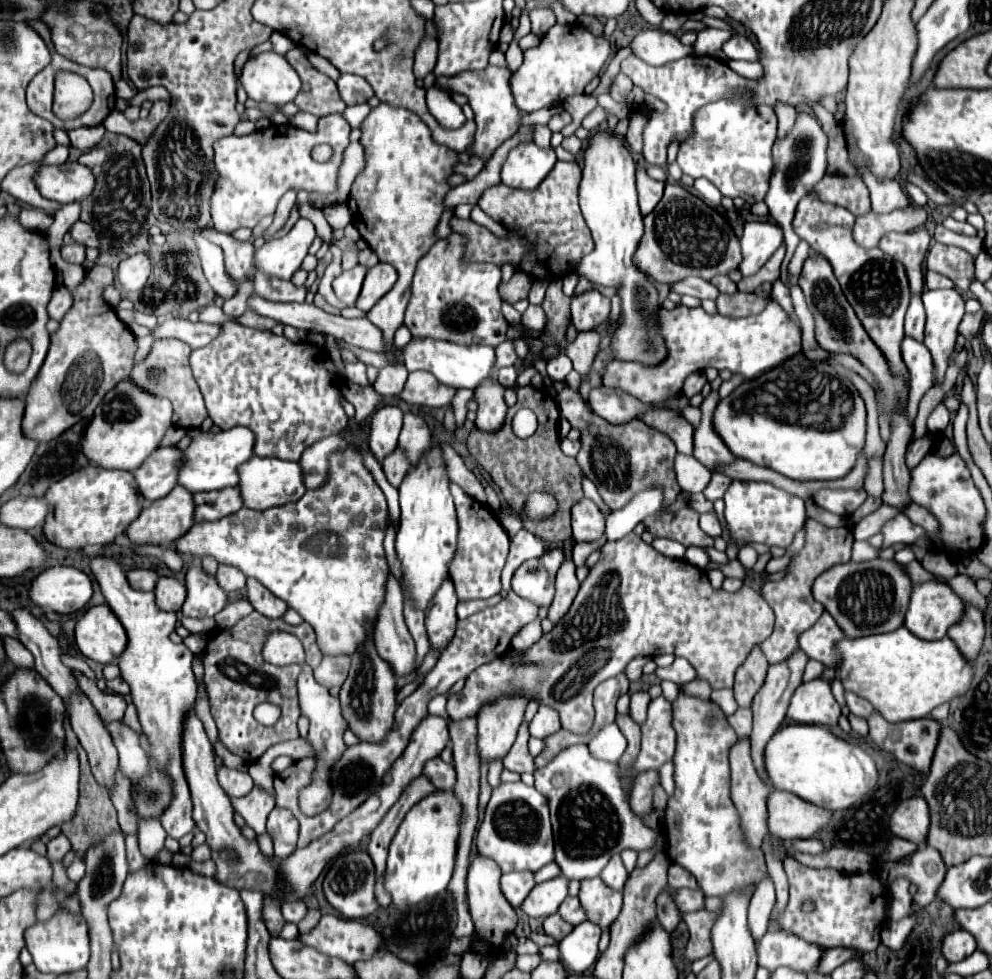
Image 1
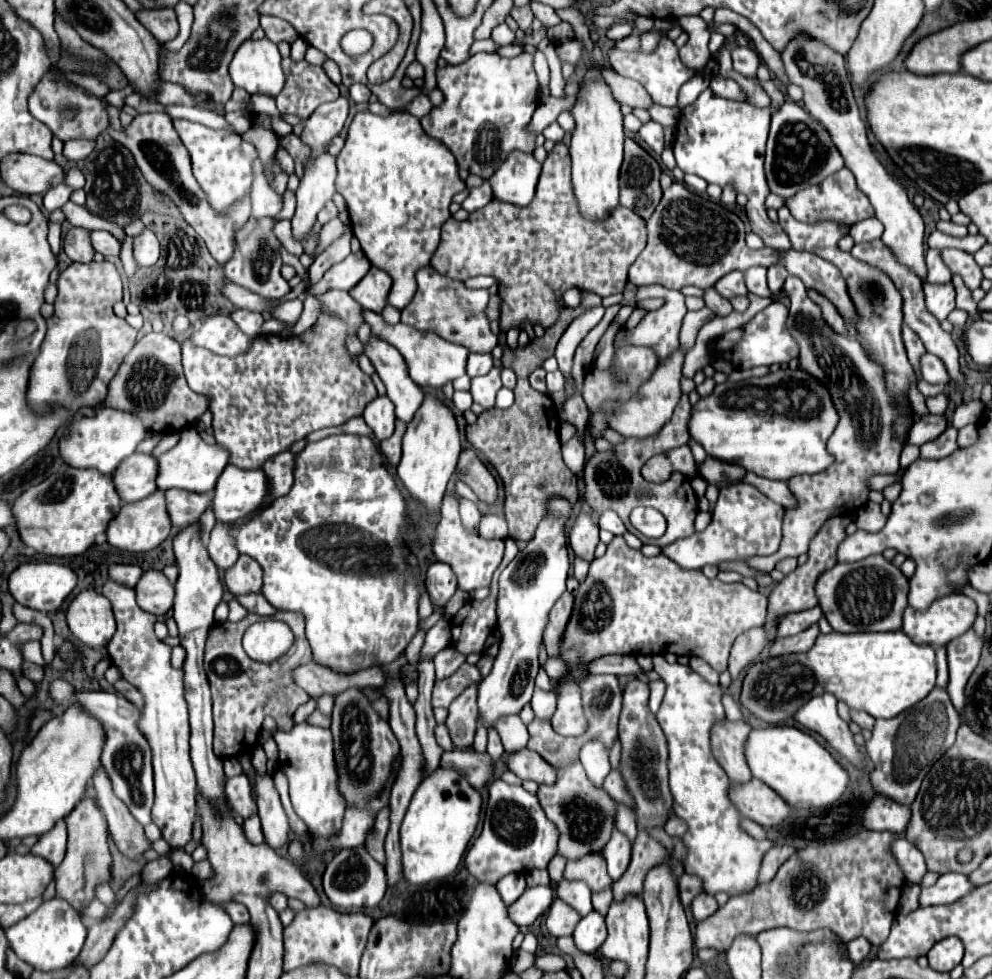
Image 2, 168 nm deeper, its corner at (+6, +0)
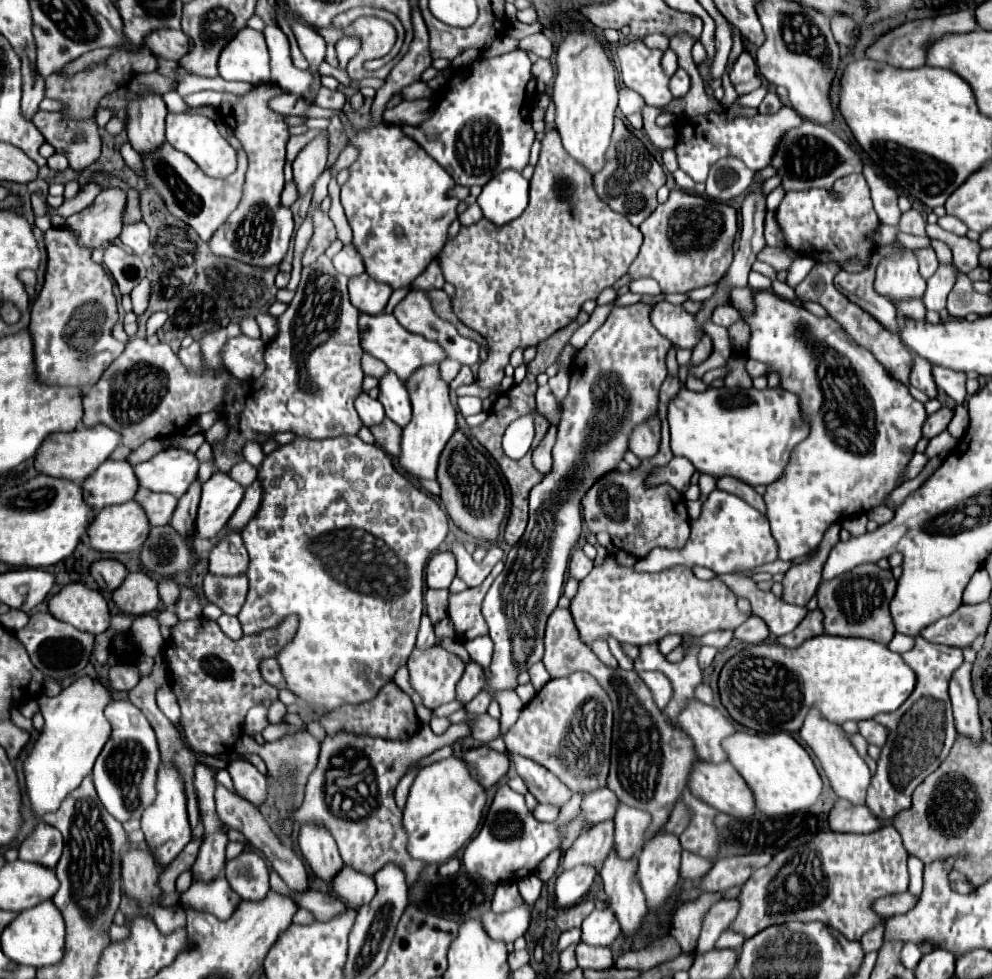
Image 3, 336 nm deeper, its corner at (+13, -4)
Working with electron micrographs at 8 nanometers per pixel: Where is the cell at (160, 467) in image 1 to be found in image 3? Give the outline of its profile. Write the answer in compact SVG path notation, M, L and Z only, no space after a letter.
M106 461L82 483L86 505L92 509L104 509L108 505L120 505L134 497L138 491L138 479L128 461Z

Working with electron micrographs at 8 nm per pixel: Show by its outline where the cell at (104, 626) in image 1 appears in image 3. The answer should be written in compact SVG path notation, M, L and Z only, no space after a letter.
M70 583L62 587L56 595L48 601L48 611L80 631L88 631L100 635L110 625L110 611L106 599L88 589L84 583Z

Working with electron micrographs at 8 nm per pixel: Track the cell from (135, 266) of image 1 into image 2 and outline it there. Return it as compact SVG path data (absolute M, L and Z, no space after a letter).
M145 229L141 235L135 237L133 257L135 257L137 269L147 269L147 267L157 263L157 259L159 259L159 241L149 229Z

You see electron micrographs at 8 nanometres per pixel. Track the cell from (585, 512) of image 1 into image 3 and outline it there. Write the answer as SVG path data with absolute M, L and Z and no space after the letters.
M576 547L576 549L572 551L570 565L568 565L568 573L570 573L570 577L574 577L576 581L582 581L592 569L594 569L594 565L592 565L592 561L584 555L582 547Z

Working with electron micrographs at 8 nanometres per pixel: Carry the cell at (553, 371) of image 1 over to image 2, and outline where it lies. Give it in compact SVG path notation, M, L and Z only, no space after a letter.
M555 371L555 373L547 373L547 393L555 393L563 387L565 379L563 379L563 373L561 371Z

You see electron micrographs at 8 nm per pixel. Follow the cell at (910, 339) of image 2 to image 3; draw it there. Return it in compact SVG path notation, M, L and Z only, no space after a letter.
M916 353L912 357L914 357L914 369L910 375L910 385L924 391L930 399L938 399L938 387L932 377L932 365L926 365L924 359L918 357Z

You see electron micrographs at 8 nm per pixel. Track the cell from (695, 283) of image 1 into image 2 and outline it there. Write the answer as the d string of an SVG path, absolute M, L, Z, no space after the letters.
M715 287L705 289L703 299L705 299L705 305L707 305L711 311L715 311L717 315L729 315L729 313L733 311L731 303L729 303L729 301L727 301L723 295L719 295Z

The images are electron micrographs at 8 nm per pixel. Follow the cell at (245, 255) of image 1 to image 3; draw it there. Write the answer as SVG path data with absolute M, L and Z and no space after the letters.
M164 143L158 151L142 155L144 167L146 167L146 183L154 185L158 195L164 199L168 211L182 219L184 223L192 225L194 231L200 235L202 241L210 241L212 233L226 221L226 217L238 207L242 197L242 185L246 175L246 153L244 149L238 149L238 167L232 175L226 179L210 179L202 173L202 169L178 149Z

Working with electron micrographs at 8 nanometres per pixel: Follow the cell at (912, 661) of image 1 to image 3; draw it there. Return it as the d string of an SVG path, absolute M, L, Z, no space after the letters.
M820 635L802 643L802 647L788 649L778 647L778 643L760 643L760 645L746 645L740 653L730 657L720 675L718 675L718 689L720 701L730 713L734 721L740 725L754 729L758 733L798 733L804 723L804 713L810 709L818 709L822 719L828 723L842 725L844 721L862 721L872 719L878 713L896 711L908 695L914 691L916 675L914 671L902 661L898 653L892 653L886 645L870 641L870 639L856 639L856 637L832 637Z

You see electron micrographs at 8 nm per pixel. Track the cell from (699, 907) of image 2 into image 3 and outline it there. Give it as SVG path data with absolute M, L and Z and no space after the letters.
M722 899L716 905L712 905L708 915L704 917L704 927L694 953L704 955L706 951L714 949L714 943L730 927L734 915L738 915L738 899Z

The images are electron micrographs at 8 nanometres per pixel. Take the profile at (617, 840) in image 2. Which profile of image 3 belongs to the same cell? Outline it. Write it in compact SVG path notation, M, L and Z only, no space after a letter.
M618 803L614 823L614 847L618 855L624 859L636 855L644 845L646 827L650 827L650 815L646 815L646 811L638 811L636 807L626 807L624 803Z

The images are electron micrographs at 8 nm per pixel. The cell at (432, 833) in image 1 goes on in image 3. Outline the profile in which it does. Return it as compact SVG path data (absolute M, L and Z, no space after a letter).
M448 757L424 767L410 787L404 807L404 827L408 831L408 853L424 863L446 863L456 851L468 843L480 825L486 807L486 791L460 763L460 757Z

